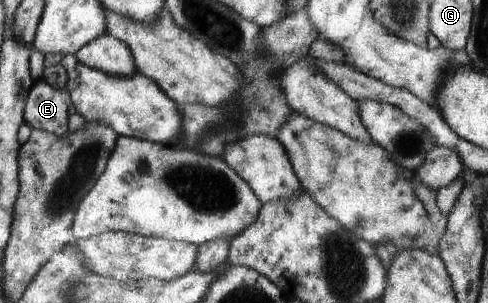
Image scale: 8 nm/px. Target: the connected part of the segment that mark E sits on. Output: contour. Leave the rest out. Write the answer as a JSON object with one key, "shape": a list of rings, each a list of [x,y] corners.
{"shape":[[[37,78],[26,97],[23,120],[32,129],[63,137],[68,132],[68,106],[71,103],[66,88],[54,88]]]}

